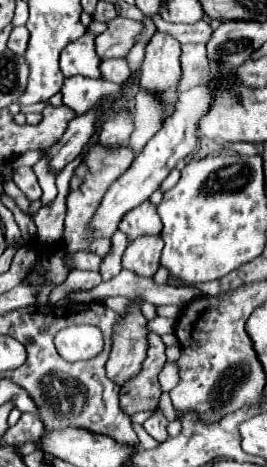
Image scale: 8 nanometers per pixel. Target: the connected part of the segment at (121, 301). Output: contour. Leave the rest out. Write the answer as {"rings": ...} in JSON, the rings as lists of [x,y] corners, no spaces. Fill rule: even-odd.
{"rings":[[[123,296],[107,297],[103,299],[103,302],[111,309],[119,314],[126,311],[129,304],[129,298]]]}

